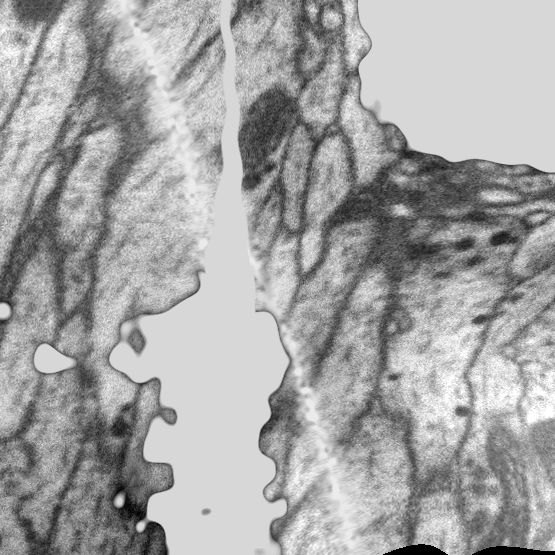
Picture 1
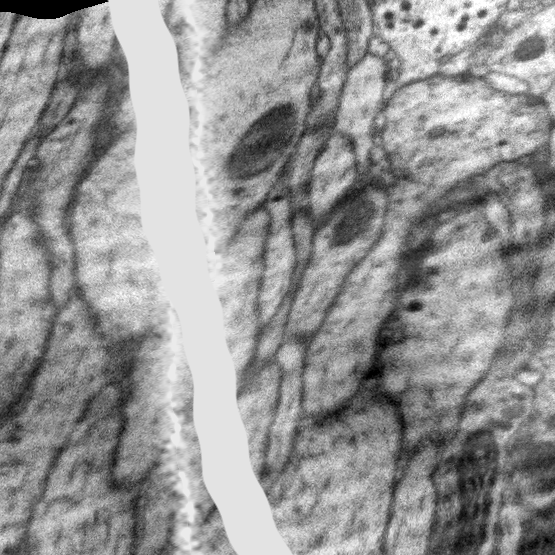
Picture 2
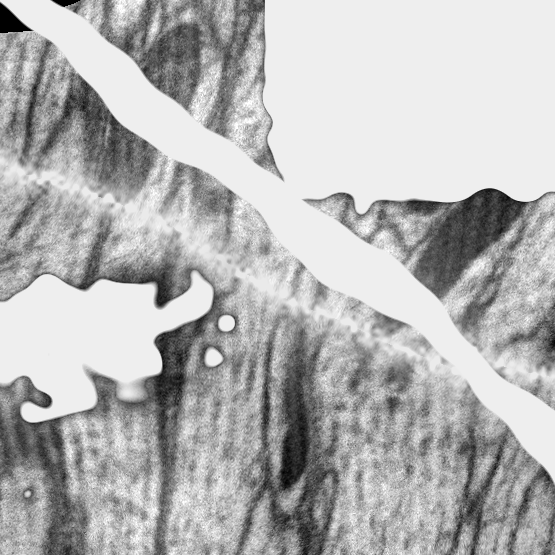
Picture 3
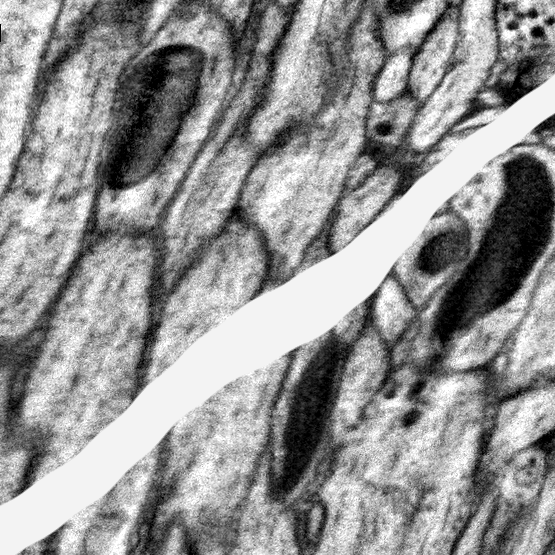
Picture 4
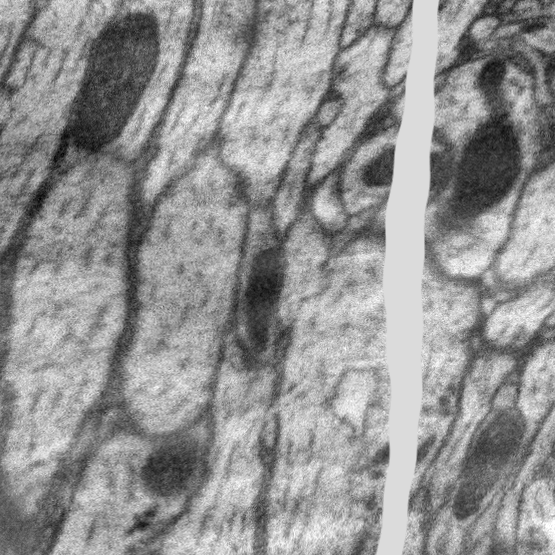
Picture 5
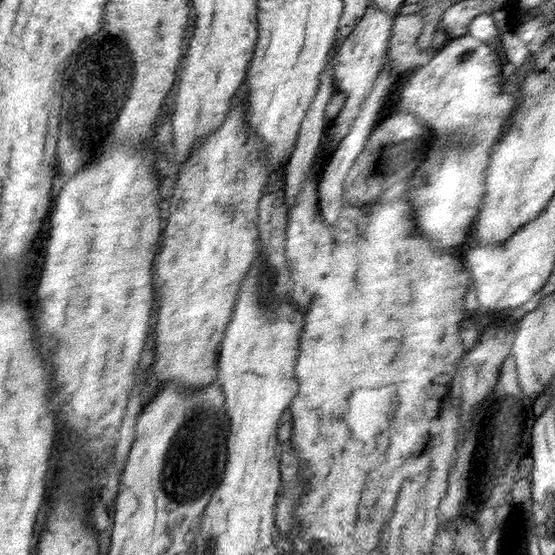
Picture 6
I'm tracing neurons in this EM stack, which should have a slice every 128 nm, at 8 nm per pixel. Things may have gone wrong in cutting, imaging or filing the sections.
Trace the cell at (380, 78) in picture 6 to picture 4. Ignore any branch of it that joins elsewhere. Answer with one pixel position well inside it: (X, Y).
(391, 312)

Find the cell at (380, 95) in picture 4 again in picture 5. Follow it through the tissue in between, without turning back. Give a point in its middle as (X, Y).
(363, 11)

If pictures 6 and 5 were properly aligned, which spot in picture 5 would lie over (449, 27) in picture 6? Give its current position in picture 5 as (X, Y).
(481, 31)

